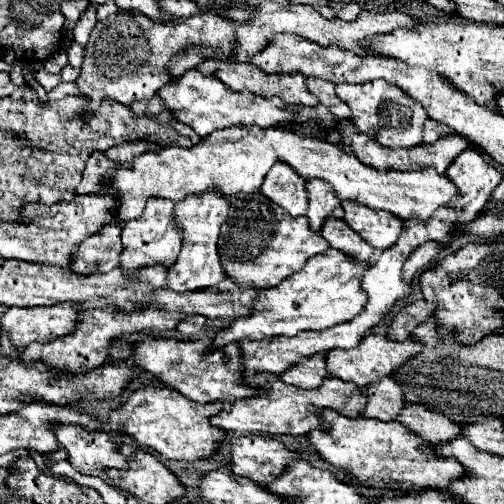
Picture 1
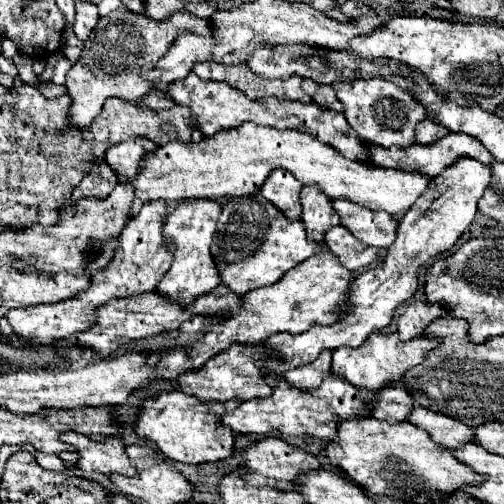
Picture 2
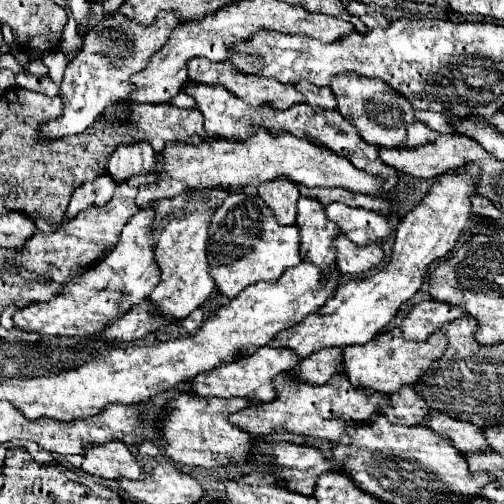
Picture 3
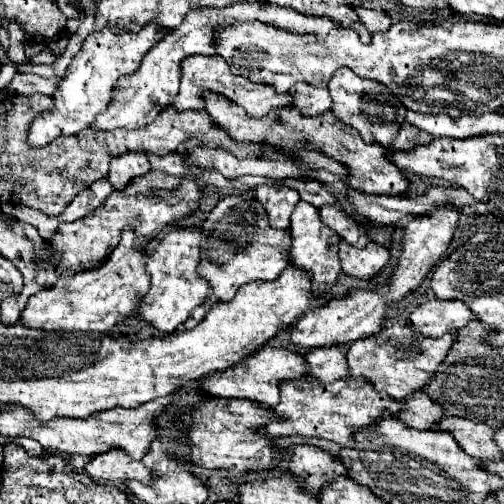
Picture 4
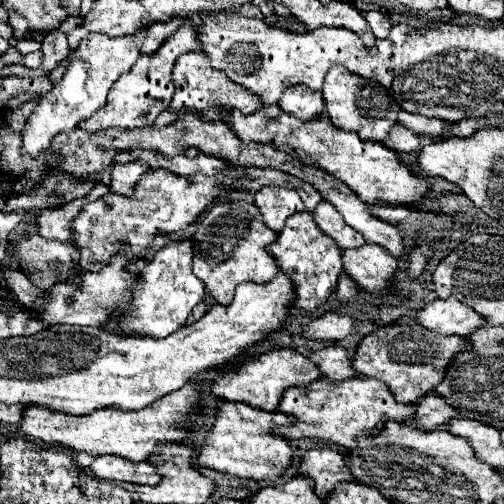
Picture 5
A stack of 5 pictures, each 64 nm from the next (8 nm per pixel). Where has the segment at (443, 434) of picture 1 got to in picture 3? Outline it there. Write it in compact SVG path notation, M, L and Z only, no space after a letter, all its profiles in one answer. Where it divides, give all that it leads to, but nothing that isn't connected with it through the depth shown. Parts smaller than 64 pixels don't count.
M430 412L424 426L450 436L450 440L460 452L490 452L484 430L480 426L474 426L472 422L456 420L440 412Z

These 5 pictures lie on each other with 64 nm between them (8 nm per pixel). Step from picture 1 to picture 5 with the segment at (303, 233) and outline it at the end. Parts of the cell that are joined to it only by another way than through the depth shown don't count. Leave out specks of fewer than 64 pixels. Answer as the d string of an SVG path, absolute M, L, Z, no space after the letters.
M230 202L230 204L214 204L208 214L200 220L196 234L192 236L194 260L192 270L204 282L206 292L218 304L230 304L234 288L244 282L268 282L278 272L276 260L268 256L266 246L276 240L276 232L272 232L260 216L256 204L248 202Z

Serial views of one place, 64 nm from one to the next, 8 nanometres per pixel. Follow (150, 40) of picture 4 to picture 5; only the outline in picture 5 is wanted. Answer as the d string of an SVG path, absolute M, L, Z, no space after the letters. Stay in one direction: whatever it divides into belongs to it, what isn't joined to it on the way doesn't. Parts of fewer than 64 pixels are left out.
M88 34L78 50L70 56L70 62L66 64L64 76L60 82L52 84L52 90L42 94L36 108L32 110L32 116L28 116L24 132L22 132L22 154L28 154L36 158L40 152L44 152L52 138L64 130L74 130L76 124L84 118L90 118L96 110L100 110L106 104L106 94L112 88L112 84L124 74L130 72L134 62L140 56L140 44L144 42L144 34L128 34L118 38L108 38L104 34Z

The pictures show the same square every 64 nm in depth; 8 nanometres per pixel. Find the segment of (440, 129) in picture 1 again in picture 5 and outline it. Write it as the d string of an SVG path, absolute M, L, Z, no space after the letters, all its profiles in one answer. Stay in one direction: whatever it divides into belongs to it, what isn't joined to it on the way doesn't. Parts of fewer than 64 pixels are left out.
M396 124L396 128L392 128L392 132L388 134L388 140L384 140L382 144L386 144L388 148L392 148L394 152L404 152L404 154L410 154L410 152L416 152L418 146L420 146L420 136L414 134L412 130Z

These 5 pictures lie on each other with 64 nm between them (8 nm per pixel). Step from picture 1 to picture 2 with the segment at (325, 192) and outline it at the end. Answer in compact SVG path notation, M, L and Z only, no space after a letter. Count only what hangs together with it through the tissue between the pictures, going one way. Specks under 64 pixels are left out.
M304 186L300 192L302 204L302 224L308 240L316 242L320 250L324 250L324 234L330 226L338 224L338 216L332 210L332 202L326 194L322 194L316 186Z

